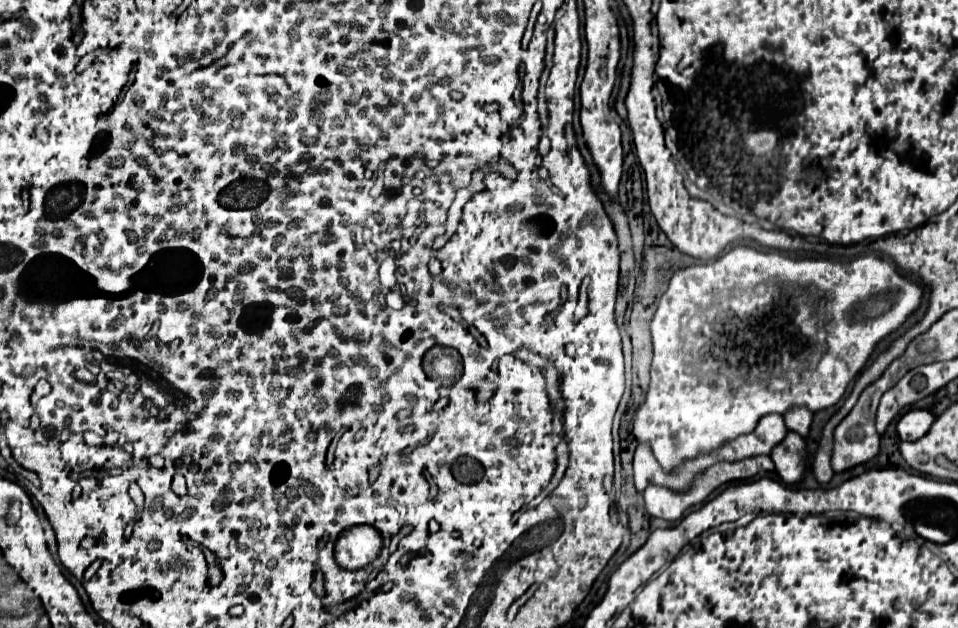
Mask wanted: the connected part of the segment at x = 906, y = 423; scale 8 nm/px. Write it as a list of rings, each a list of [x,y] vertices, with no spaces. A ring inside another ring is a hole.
[[[913,408],[897,420],[895,428],[897,428],[897,434],[901,440],[917,440],[919,436],[923,436],[927,432],[931,420],[935,420],[935,416],[929,410]]]

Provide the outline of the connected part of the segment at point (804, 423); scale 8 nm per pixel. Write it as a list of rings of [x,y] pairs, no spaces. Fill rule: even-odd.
[[[805,406],[789,408],[789,410],[783,414],[783,420],[785,420],[787,428],[799,432],[801,436],[807,436],[809,426],[811,426],[811,418],[813,418],[813,414],[811,414],[811,410],[805,408]]]

